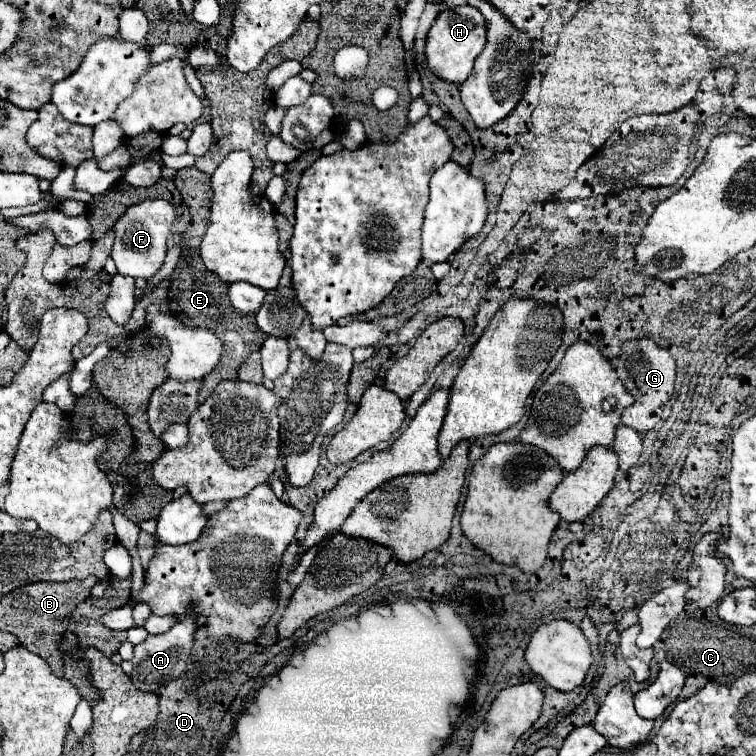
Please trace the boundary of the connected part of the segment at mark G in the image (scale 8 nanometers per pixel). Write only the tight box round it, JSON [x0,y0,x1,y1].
[615,339,675,433]

